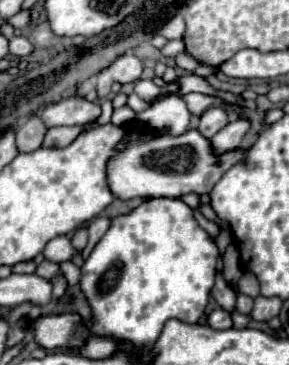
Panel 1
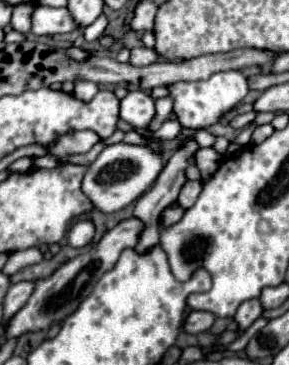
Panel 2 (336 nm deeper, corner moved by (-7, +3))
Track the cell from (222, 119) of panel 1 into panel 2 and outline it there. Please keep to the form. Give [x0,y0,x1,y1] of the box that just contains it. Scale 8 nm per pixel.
[133,139,199,253]

